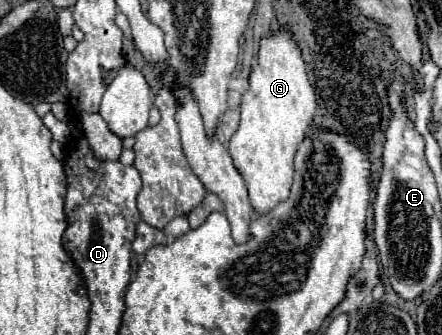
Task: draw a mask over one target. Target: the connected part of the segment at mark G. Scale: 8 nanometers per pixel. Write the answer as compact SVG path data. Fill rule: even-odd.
M289 31L271 35L261 41L257 65L249 77L249 91L241 97L239 129L229 139L233 165L245 179L249 201L259 215L265 215L287 199L293 183L293 157L305 139L309 123L315 117L317 101L305 75L305 63Z

